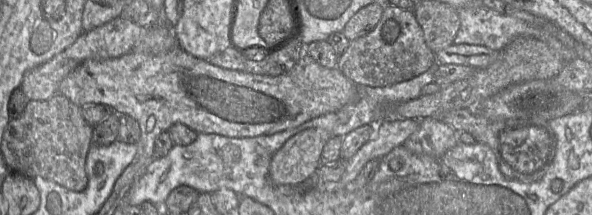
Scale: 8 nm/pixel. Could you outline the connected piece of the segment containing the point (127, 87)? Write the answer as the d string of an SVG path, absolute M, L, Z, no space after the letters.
M177 46L159 55L129 52L117 58L86 60L64 78L58 93L79 107L108 105L139 123L139 152L134 160L137 181L155 158L156 138L175 124L227 137L272 135L338 111L356 99L357 84L338 68L325 68L307 54L288 73L268 76L224 69Z

